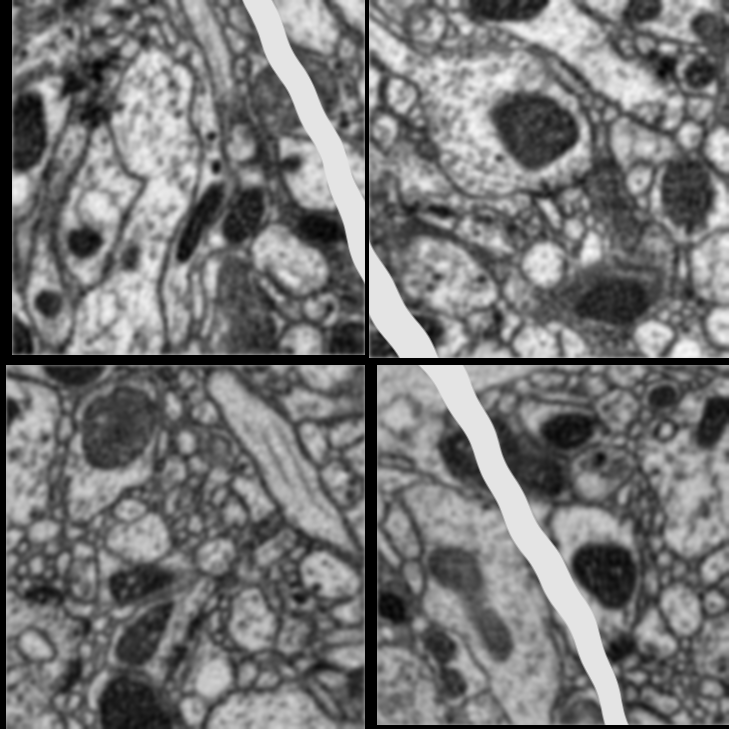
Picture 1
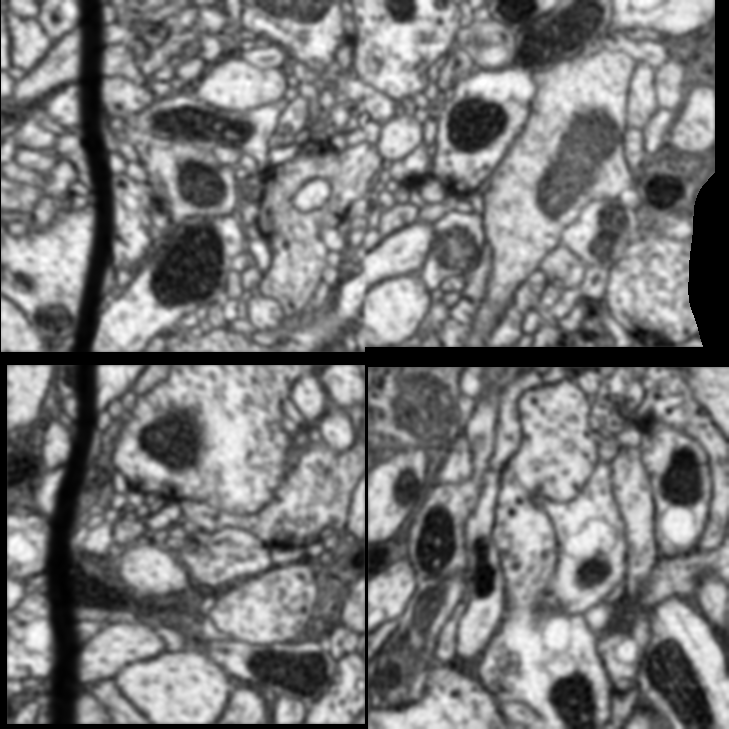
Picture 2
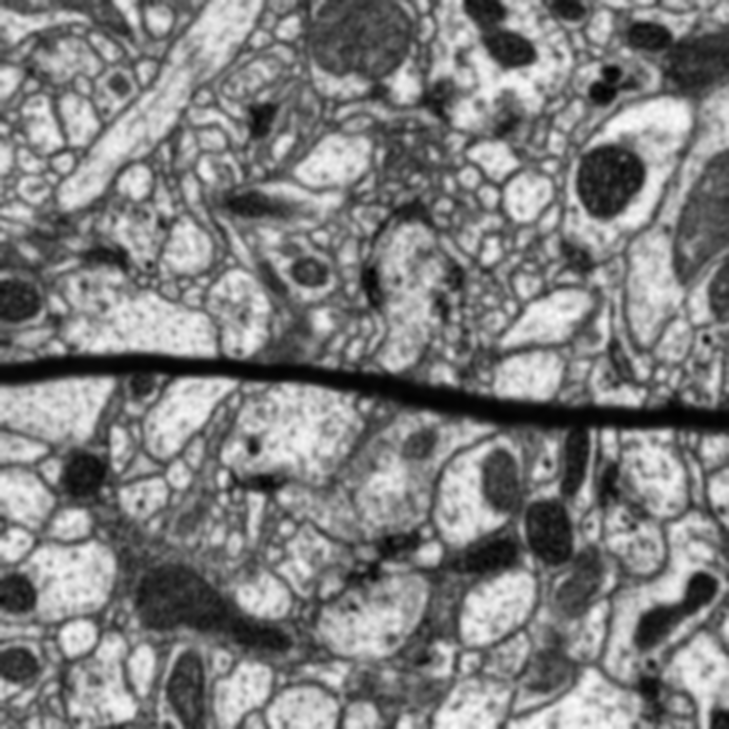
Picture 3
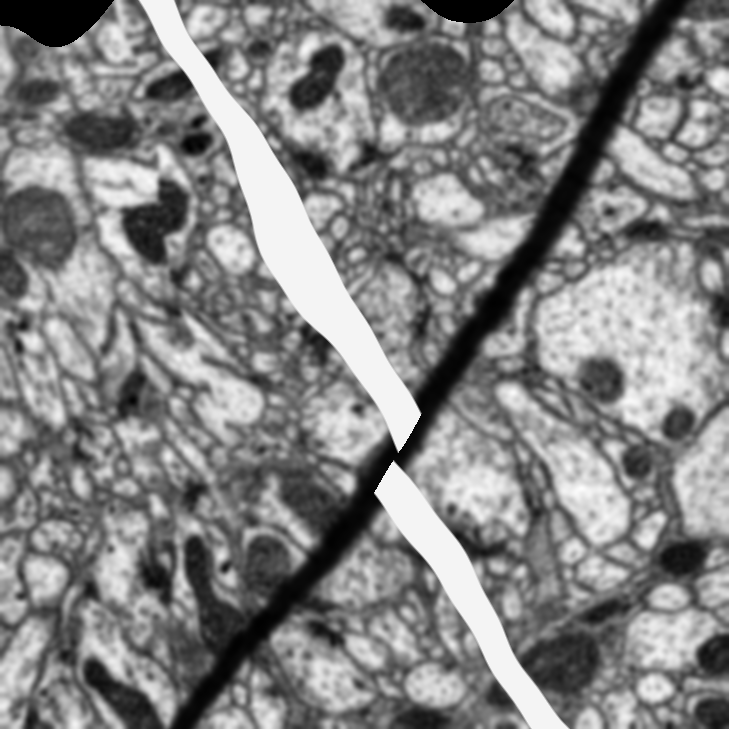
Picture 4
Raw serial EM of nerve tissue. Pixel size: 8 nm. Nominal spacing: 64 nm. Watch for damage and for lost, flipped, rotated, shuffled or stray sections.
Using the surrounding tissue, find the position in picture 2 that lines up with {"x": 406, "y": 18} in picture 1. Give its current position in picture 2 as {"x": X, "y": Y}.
{"x": 285, "y": 307}

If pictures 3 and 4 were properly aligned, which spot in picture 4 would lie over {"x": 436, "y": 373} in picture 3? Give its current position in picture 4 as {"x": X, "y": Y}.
{"x": 334, "y": 405}

